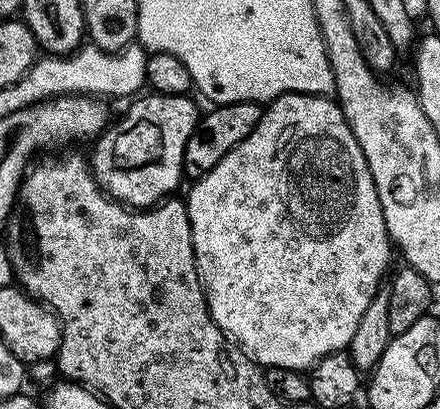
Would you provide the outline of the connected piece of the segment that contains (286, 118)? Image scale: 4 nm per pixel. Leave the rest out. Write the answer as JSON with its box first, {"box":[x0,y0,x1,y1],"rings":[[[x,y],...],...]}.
{"box":[187,93,391,371],"rings":[[[284,93],[282,97],[274,97],[264,106],[255,131],[251,131],[243,143],[227,151],[227,155],[223,155],[223,159],[219,159],[219,163],[207,171],[207,175],[196,178],[192,185],[193,190],[187,196],[187,208],[193,258],[201,274],[201,288],[205,291],[211,319],[225,332],[225,336],[234,345],[241,346],[258,365],[269,369],[305,371],[327,355],[348,350],[351,335],[355,335],[355,327],[359,327],[359,319],[363,319],[363,311],[367,311],[371,299],[375,299],[378,289],[386,280],[385,268],[389,265],[391,242],[367,159],[351,127],[345,122],[340,104],[329,97],[316,97],[313,93]]]}

